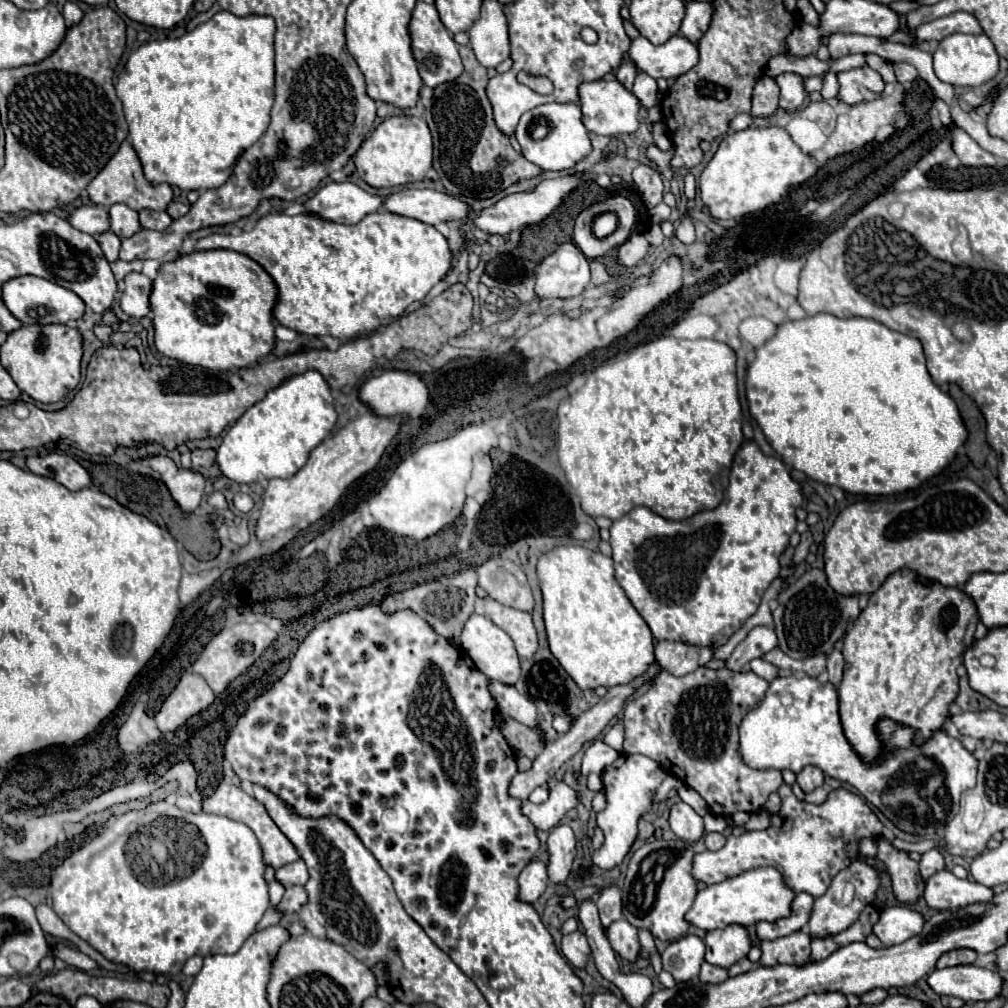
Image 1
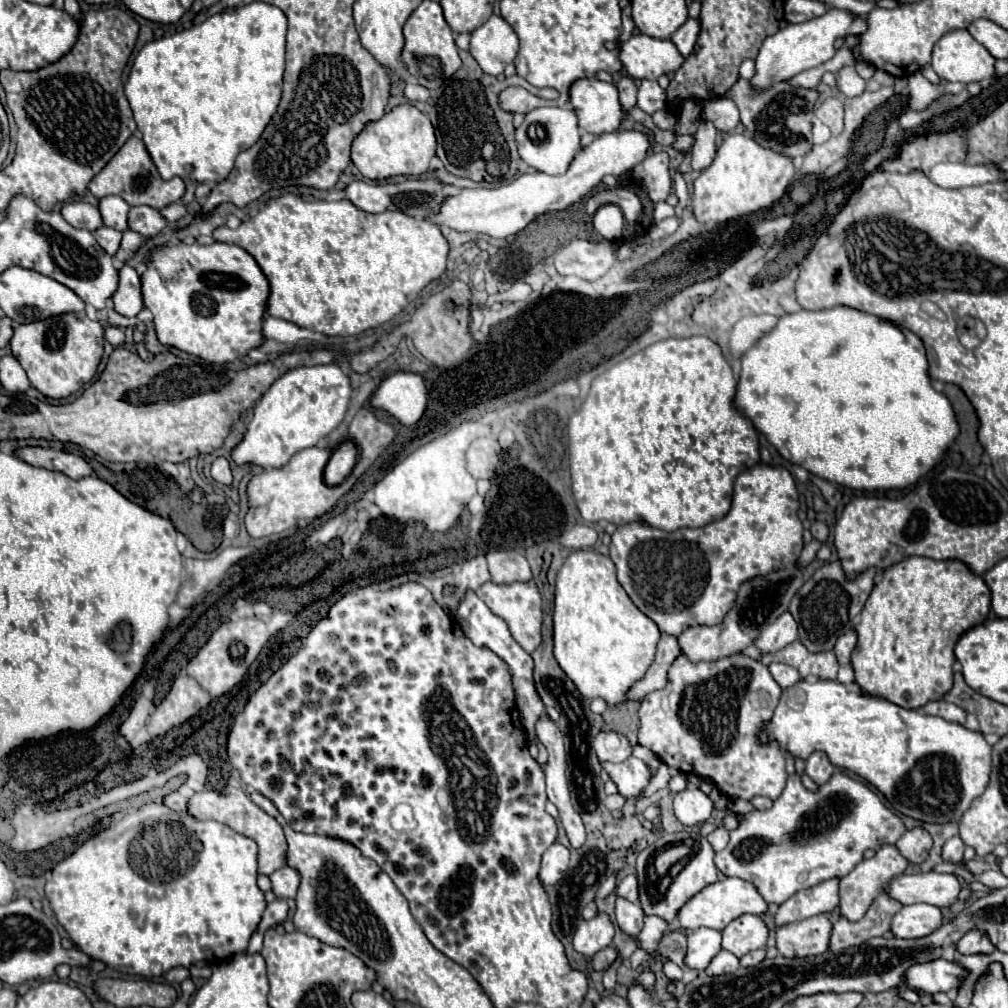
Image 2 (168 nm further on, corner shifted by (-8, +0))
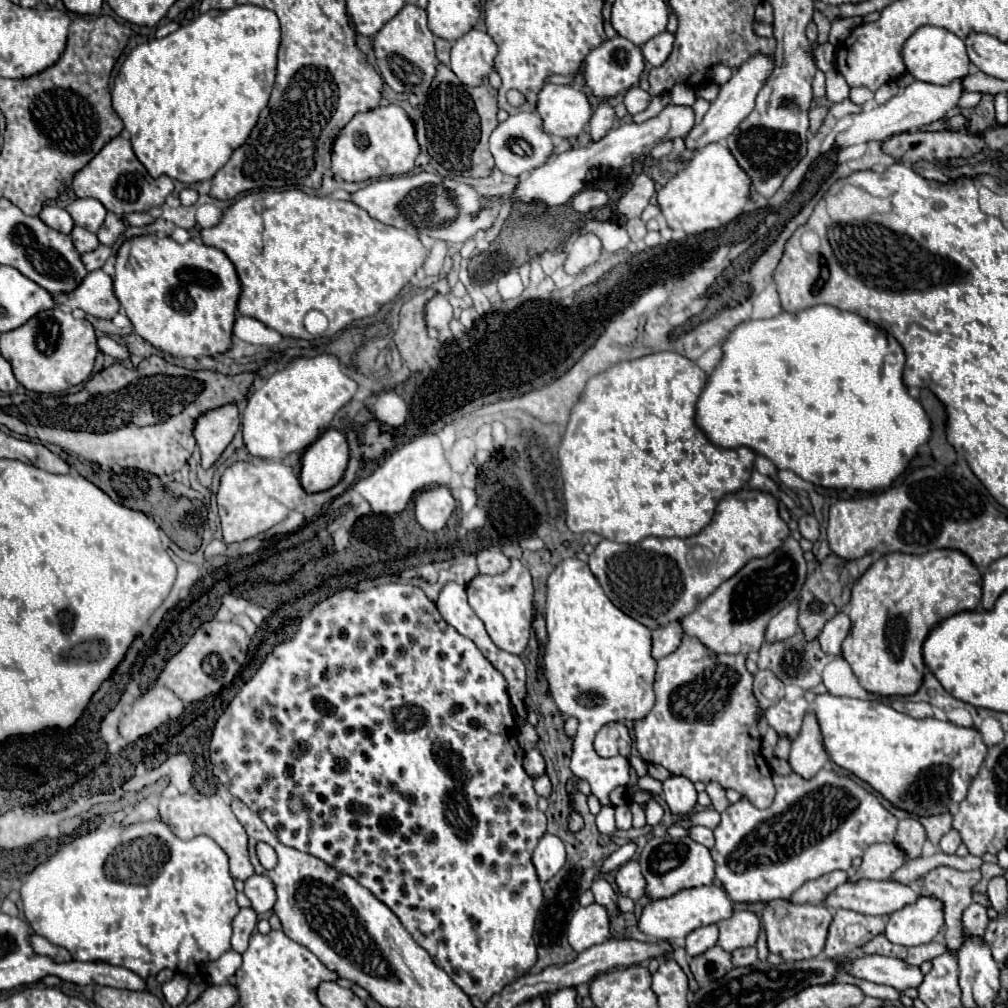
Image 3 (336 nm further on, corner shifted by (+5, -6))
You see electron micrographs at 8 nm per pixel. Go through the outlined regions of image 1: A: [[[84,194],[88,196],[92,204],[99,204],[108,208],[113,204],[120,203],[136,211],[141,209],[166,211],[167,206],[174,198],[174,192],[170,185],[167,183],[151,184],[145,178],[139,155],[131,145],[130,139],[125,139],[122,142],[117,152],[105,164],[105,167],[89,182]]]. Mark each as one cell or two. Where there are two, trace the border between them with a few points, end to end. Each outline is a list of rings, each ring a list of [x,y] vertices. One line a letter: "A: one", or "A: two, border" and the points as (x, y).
A: one

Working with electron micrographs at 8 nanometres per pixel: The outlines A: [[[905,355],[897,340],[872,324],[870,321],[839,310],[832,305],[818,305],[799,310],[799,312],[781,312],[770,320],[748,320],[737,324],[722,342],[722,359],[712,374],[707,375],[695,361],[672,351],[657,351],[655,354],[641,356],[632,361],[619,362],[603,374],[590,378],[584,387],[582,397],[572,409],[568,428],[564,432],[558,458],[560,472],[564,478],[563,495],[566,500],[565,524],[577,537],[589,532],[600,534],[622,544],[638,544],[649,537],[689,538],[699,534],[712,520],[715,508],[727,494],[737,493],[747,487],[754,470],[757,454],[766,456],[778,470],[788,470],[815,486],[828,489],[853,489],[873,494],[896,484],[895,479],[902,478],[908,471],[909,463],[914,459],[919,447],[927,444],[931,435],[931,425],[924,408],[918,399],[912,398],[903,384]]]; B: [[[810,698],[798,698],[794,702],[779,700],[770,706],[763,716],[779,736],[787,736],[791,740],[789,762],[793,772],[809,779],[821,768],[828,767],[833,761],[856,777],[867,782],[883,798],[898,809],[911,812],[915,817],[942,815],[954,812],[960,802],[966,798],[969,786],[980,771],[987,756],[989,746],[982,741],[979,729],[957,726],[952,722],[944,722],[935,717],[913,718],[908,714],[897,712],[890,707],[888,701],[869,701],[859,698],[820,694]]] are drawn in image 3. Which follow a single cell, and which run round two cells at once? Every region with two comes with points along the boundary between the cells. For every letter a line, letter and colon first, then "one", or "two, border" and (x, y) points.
A: two, border (707, 375), (695, 402), (695, 425), (716, 445), (724, 448), (749, 447), (756, 454)
B: two, border (791, 741), (801, 726), (802, 718), (811, 711), (817, 718), (823, 745), (831, 760)

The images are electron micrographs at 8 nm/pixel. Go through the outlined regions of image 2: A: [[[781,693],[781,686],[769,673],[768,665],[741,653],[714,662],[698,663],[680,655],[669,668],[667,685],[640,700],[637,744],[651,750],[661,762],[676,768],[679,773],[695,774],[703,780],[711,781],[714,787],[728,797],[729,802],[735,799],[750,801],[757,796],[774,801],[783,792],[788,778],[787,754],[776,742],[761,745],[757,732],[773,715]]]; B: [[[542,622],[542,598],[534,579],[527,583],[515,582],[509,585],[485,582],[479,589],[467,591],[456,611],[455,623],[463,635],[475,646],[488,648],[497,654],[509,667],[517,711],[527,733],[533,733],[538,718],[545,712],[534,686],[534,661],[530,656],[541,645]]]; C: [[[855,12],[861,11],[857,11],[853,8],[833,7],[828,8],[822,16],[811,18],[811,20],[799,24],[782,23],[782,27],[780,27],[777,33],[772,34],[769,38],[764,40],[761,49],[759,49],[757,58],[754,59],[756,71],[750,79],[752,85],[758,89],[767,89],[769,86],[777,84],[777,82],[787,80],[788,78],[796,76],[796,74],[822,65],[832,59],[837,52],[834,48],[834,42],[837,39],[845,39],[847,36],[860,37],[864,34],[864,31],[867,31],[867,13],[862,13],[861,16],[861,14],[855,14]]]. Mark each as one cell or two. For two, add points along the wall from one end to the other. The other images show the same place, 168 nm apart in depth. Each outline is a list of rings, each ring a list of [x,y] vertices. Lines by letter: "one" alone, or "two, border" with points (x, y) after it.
A: one
B: two, border (475, 590), (475, 594), (506, 623), (512, 637), (529, 655)
C: one

